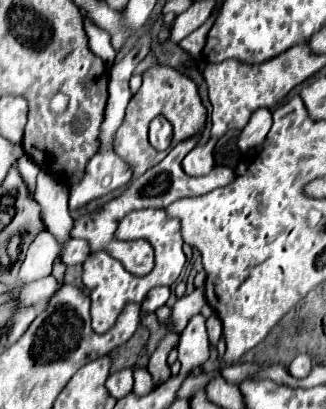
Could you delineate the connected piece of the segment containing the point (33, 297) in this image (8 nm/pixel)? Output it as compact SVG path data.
M46 276L46 278L42 278L42 280L36 280L36 282L28 284L28 286L24 286L24 288L20 290L20 300L22 300L24 304L28 304L28 306L30 306L30 304L38 304L38 302L46 300L56 288L58 288L56 278L54 278L54 276Z

